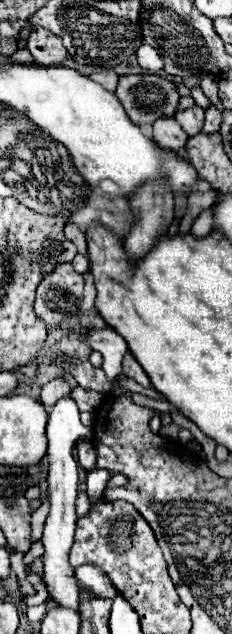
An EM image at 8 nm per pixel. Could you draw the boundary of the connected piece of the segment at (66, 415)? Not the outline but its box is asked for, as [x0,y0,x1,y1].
[42,396,92,610]

